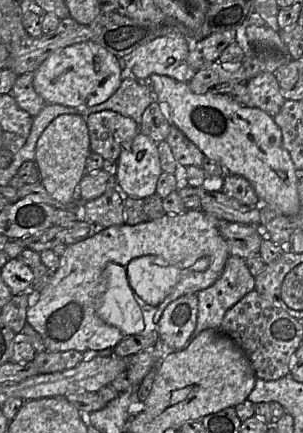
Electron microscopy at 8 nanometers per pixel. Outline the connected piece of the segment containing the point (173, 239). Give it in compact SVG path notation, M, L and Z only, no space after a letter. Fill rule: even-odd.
M187 210L136 225L110 226L90 238L66 246L50 285L28 308L26 322L41 336L50 352L75 350L85 353L113 349L125 335L98 316L101 298L107 288L107 264L115 262L126 266L135 295L156 309L153 320L157 325L171 302L210 287L221 275L230 254L219 231L219 223L215 216Z

